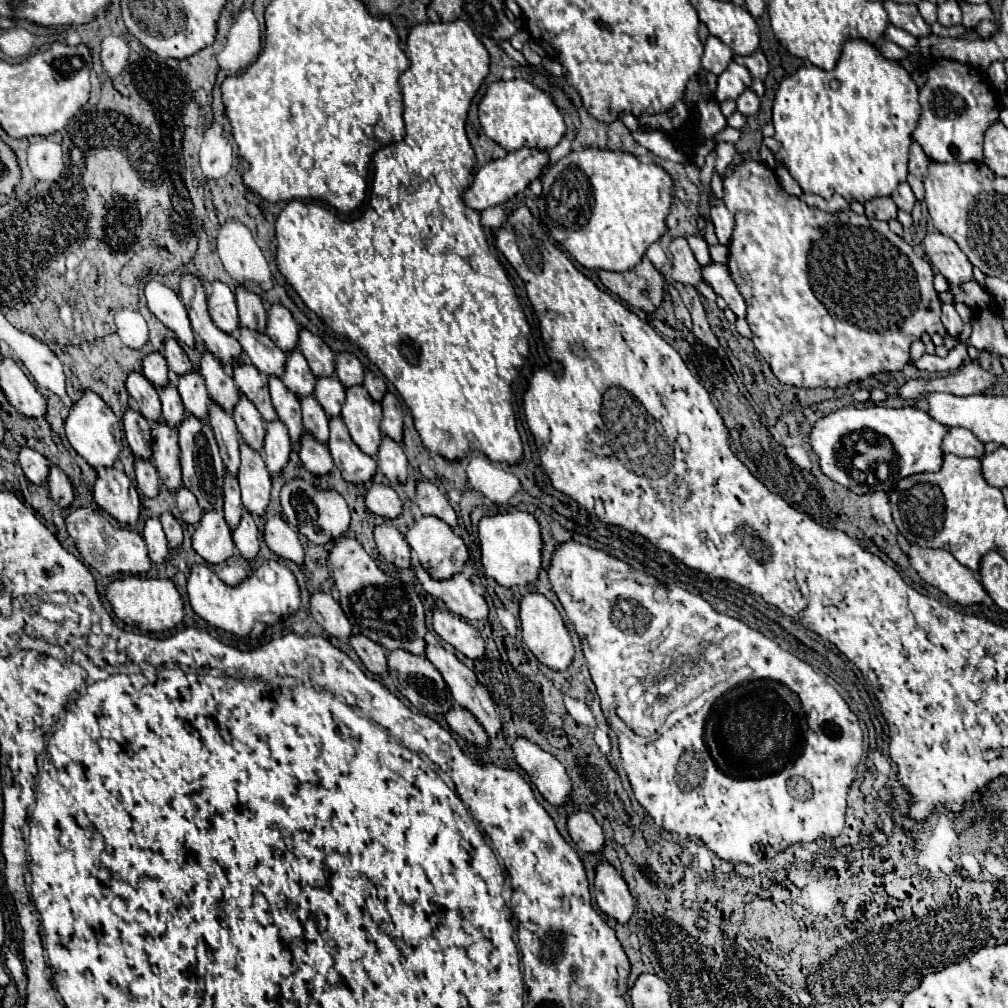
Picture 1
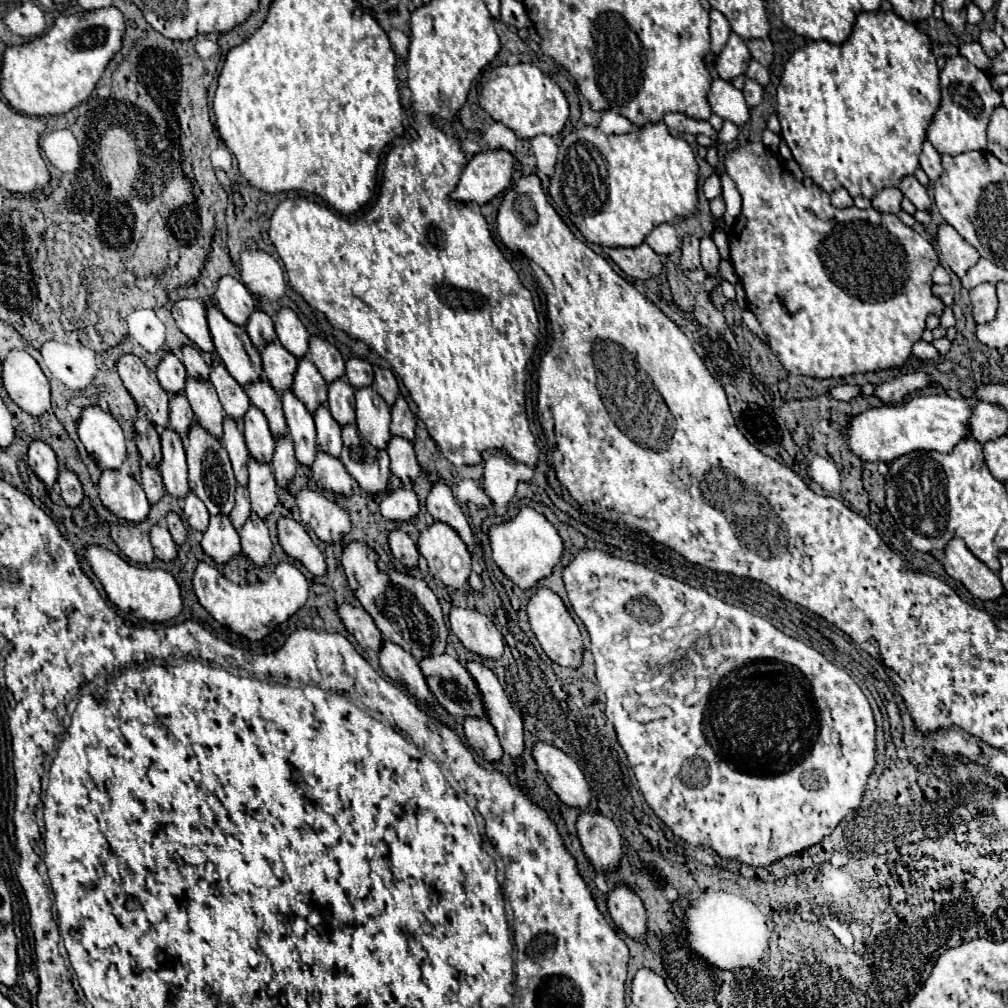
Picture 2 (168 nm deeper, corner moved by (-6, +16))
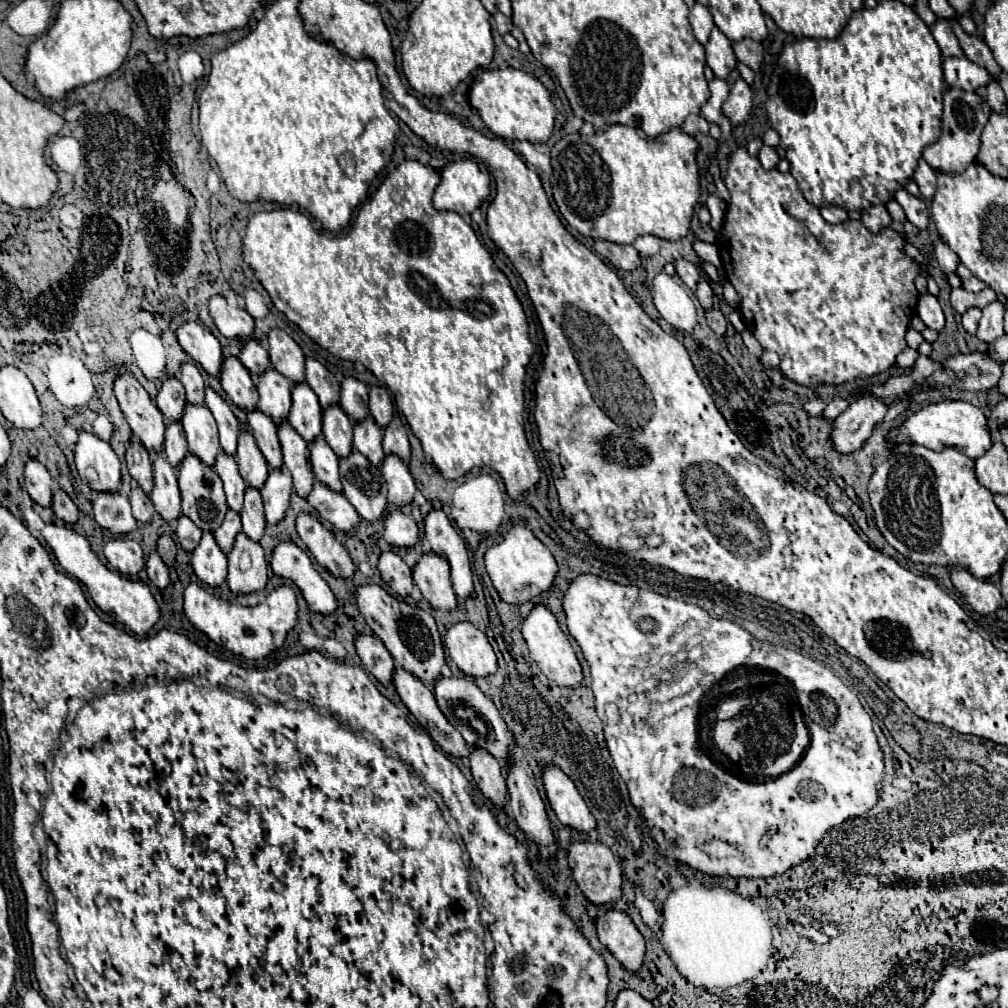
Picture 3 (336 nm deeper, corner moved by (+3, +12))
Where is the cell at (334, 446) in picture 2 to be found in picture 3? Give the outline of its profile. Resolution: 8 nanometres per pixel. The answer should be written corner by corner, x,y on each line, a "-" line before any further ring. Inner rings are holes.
318,438
310,446
310,464
318,482
326,484
334,492
342,492
342,484
338,476
338,456
326,444
324,438

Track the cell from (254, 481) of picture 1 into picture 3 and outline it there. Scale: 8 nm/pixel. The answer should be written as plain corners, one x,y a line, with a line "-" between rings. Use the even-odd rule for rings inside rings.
254,488
246,490
244,508
240,512
240,518
242,518
244,534
250,540
260,542
264,528
266,528
266,518
264,518
264,508
262,508
262,496
260,496
258,490
254,490

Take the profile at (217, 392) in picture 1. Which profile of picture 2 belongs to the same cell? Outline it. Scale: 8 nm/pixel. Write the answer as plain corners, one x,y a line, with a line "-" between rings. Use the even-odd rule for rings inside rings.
215,360
211,366
211,376
209,376
211,384
215,386
219,400
223,404
223,410
227,412
227,416
241,420
243,414
249,408
249,400
247,394
243,390
243,386
227,372
225,364
221,360

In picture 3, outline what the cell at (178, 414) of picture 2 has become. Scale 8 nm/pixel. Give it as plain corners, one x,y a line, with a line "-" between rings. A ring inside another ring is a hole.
172,422
166,428
166,436
164,436
164,454
166,460
176,468
188,454
188,444
182,432
182,424
180,422

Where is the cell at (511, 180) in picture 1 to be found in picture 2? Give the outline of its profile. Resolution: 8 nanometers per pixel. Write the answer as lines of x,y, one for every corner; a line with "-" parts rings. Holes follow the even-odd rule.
483,150
475,154
465,166
451,198
459,202
477,202
481,206
491,202
511,186
513,164
515,154
507,150

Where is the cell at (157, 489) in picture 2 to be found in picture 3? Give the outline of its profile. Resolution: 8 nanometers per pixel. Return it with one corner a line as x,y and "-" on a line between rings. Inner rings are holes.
132,486
132,492
130,492
130,506
132,506
134,518
136,518
140,524
148,524
150,518
154,516
154,506
152,506
150,498
148,498
138,486

